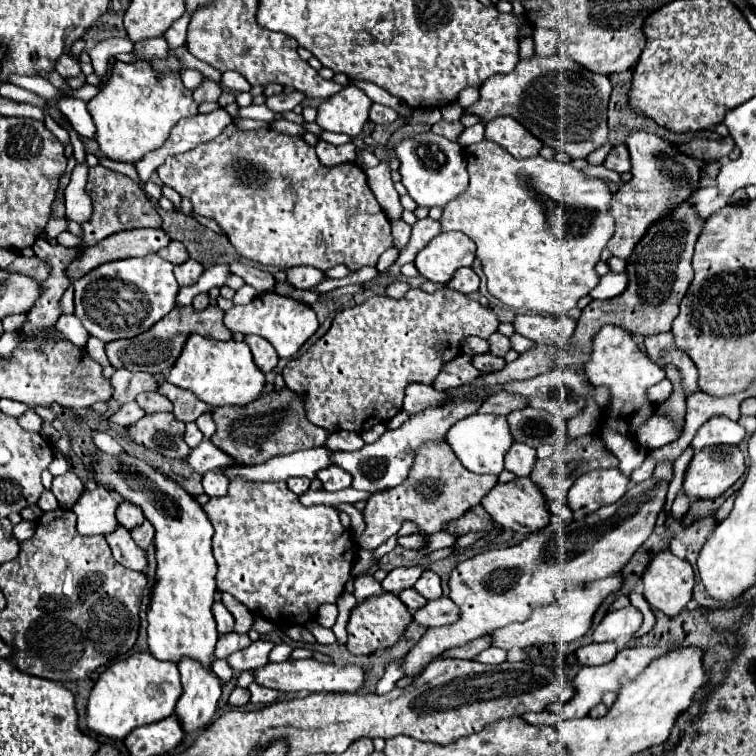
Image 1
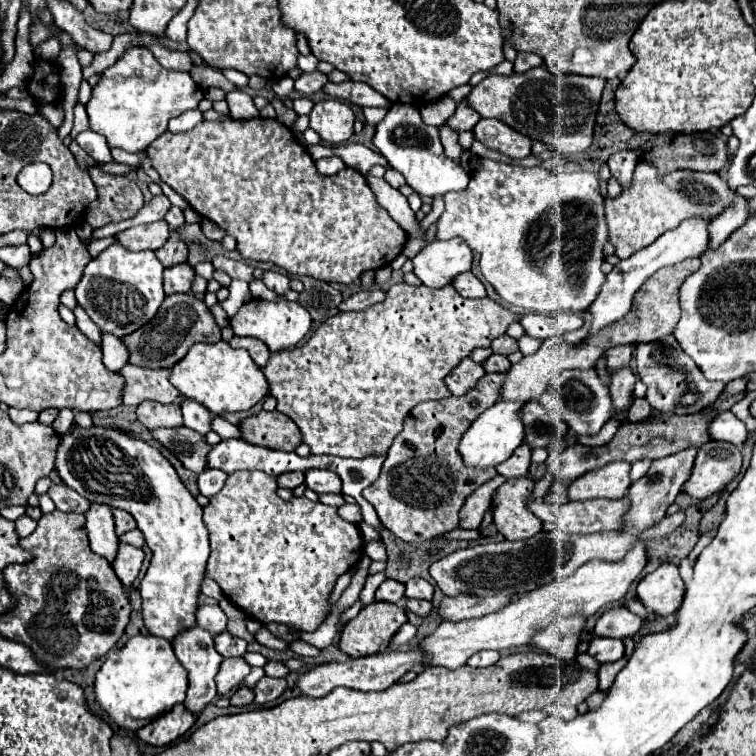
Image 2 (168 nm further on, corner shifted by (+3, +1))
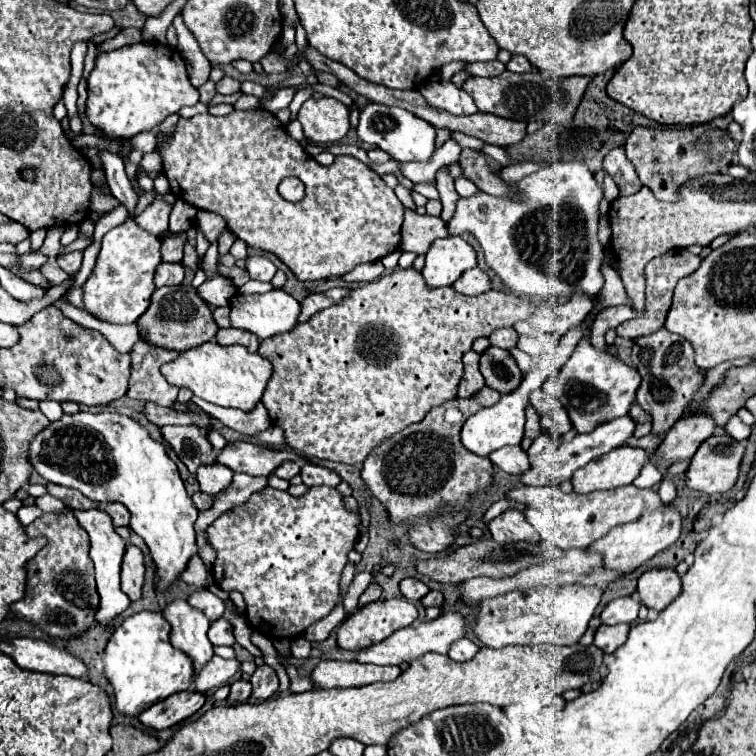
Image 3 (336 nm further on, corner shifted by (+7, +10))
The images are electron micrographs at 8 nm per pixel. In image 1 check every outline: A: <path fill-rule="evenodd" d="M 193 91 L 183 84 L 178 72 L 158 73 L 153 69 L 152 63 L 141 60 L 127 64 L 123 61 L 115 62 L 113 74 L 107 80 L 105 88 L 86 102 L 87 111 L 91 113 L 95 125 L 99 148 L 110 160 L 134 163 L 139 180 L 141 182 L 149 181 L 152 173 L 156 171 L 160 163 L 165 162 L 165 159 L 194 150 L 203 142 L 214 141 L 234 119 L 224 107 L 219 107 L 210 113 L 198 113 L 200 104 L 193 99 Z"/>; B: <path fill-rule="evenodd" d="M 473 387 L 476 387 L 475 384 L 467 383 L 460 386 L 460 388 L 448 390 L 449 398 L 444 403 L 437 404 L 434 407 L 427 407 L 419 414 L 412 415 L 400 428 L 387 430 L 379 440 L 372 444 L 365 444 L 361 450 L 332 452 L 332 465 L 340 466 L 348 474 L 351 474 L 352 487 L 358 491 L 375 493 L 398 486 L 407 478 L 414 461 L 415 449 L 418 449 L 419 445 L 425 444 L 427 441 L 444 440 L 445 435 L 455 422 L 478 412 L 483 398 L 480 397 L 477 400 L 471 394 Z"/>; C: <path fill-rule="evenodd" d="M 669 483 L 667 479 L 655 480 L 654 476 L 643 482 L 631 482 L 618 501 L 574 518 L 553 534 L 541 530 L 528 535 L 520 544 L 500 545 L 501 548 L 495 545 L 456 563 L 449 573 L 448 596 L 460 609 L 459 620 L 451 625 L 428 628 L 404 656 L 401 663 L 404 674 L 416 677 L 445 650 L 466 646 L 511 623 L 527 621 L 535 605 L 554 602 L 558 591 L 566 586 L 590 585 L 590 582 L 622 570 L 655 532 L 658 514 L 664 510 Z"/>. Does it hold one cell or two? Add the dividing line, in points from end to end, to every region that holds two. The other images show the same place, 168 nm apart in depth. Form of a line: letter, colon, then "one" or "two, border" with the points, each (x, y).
A: two, border (197, 113), (179, 119), (160, 146), (133, 162)
B: one
C: one

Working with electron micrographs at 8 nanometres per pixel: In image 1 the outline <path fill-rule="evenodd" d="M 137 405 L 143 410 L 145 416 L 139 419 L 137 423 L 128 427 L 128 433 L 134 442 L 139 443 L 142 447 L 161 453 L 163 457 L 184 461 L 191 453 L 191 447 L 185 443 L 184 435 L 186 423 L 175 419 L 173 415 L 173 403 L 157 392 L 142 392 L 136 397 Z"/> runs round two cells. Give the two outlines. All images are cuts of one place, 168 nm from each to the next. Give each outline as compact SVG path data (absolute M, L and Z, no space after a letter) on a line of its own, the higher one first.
M142 392L136 397L137 405L143 410L145 415L158 413L173 413L173 403L157 392Z
M173 413L145 415L128 427L134 442L178 461L187 459L192 450L185 443L185 430L186 423L175 419Z

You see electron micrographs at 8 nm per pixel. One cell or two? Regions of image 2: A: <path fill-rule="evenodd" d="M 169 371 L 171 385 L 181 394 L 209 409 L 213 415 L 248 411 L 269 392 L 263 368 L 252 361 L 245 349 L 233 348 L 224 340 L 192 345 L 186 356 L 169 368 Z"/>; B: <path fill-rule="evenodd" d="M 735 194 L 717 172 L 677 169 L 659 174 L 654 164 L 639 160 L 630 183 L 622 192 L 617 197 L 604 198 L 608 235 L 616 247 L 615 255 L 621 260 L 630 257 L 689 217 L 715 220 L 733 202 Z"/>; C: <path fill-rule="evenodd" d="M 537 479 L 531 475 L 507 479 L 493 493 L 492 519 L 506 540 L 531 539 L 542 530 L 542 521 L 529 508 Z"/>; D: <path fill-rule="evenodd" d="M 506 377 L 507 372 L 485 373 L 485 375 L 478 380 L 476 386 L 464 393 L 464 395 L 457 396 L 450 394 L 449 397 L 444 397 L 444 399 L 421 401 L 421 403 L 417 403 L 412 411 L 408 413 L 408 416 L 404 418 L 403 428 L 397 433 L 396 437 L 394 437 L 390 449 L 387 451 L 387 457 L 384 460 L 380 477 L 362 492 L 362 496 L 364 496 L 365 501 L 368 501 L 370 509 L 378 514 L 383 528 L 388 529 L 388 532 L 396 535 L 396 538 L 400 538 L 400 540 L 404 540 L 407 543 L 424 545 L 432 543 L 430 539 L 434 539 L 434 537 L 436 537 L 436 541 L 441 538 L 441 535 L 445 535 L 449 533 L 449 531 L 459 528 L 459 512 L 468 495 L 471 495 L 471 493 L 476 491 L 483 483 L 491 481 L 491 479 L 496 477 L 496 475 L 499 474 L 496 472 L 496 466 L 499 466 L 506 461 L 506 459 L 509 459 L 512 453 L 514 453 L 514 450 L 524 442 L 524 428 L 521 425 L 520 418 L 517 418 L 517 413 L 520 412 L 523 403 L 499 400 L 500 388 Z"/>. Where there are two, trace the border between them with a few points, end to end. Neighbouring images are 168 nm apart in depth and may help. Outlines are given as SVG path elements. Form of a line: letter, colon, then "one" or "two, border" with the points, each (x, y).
A: one
B: one
C: one
D: two, border (499, 400), (488, 406), (465, 429), (457, 445), (457, 452), (467, 465), (495, 468)

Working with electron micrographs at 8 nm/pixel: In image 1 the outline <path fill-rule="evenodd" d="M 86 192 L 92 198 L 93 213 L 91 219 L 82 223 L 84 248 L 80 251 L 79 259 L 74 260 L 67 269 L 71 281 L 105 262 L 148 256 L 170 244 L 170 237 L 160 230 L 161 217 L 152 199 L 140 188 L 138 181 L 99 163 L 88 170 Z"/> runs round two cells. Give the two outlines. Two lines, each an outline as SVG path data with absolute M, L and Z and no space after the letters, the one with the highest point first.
M101 163L90 167L86 192L92 198L93 213L91 219L82 223L84 248L95 246L107 236L122 230L161 227L161 217L157 214L152 199L140 188L138 181L123 173L111 170Z
M160 228L122 230L107 236L95 246L81 249L79 259L71 263L67 275L74 281L105 262L148 256L166 248L170 242L170 237Z

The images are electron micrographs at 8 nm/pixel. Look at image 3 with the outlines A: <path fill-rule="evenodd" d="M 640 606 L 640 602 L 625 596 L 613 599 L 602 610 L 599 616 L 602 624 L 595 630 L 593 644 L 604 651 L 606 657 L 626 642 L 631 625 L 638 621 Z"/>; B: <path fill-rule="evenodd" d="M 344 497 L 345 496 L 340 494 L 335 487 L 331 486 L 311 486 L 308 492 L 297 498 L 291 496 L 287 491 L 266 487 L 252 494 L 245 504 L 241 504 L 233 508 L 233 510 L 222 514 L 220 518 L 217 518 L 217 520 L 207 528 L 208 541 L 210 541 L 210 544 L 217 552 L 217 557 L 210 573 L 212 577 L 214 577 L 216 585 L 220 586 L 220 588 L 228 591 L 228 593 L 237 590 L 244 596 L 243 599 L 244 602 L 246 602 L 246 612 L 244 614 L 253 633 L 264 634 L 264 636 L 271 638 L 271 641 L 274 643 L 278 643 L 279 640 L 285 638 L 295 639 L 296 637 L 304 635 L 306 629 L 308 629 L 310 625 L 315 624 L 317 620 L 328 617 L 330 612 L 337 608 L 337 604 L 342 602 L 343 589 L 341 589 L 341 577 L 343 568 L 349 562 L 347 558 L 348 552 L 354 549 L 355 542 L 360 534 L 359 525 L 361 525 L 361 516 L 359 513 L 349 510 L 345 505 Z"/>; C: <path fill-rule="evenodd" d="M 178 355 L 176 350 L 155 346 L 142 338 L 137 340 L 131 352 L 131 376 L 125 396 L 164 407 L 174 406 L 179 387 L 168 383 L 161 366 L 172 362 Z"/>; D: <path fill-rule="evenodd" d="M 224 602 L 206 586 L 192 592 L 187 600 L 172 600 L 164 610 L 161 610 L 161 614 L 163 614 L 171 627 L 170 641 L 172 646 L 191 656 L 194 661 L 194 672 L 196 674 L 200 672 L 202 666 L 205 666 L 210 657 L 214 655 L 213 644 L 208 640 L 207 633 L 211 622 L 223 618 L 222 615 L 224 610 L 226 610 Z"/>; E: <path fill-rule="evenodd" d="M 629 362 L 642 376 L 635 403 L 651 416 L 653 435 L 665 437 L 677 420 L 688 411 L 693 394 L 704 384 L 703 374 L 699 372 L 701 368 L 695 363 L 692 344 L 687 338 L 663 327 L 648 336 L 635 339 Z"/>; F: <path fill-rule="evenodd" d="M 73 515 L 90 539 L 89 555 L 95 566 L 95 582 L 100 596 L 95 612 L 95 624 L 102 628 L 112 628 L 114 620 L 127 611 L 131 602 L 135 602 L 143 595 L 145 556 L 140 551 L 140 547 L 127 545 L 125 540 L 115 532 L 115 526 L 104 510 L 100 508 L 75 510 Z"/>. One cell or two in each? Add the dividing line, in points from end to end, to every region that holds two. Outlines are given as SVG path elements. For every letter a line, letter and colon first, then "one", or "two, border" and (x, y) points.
A: two, border (602, 624), (624, 622), (630, 625)
B: one
C: one
D: two, border (186, 600), (199, 609), (211, 621)
E: one
F: two, border (127, 545), (120, 564), (120, 588), (131, 601)

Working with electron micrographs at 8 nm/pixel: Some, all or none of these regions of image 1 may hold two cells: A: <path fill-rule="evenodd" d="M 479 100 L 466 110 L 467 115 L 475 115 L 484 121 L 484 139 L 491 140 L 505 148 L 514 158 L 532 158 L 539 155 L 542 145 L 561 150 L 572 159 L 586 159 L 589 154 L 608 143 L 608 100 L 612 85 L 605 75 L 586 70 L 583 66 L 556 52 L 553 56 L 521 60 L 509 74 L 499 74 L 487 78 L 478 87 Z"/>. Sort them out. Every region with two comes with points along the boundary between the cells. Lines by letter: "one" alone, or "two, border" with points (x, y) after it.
A: two, border (484, 121), (508, 115), (516, 119), (542, 144)

